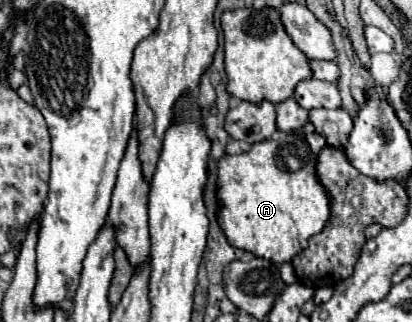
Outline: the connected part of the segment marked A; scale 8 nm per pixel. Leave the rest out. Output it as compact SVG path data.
M299 131L285 135L281 141L267 139L263 143L255 143L249 151L239 155L225 155L219 161L217 197L223 205L219 211L219 225L233 247L251 251L253 255L269 259L273 263L287 263L307 247L309 237L317 235L331 215L331 199L327 195L327 189L319 183L315 171L317 155L325 145L327 141L321 135L305 135Z

